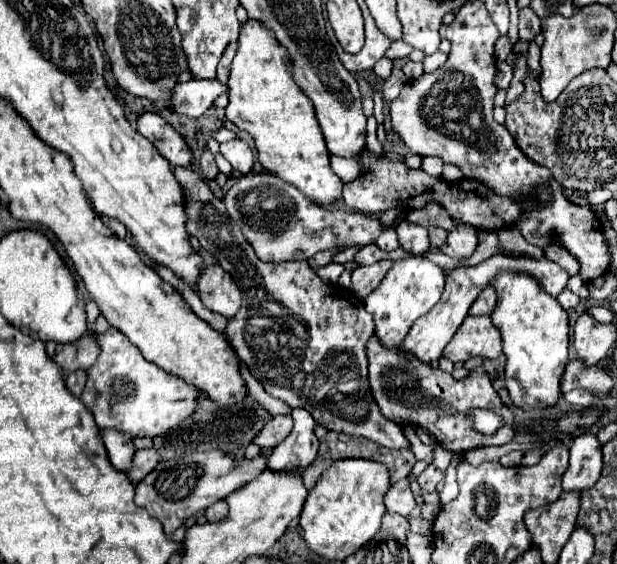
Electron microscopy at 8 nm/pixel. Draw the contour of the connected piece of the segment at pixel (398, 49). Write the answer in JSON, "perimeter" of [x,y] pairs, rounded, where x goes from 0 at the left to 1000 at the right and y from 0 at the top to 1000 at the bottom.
{"perimeter":[[[645,71],[635,74],[634,83],[630,83],[624,99],[634,106],[639,106],[643,103],[661,101],[668,90],[669,85],[665,80],[652,71]]]}

